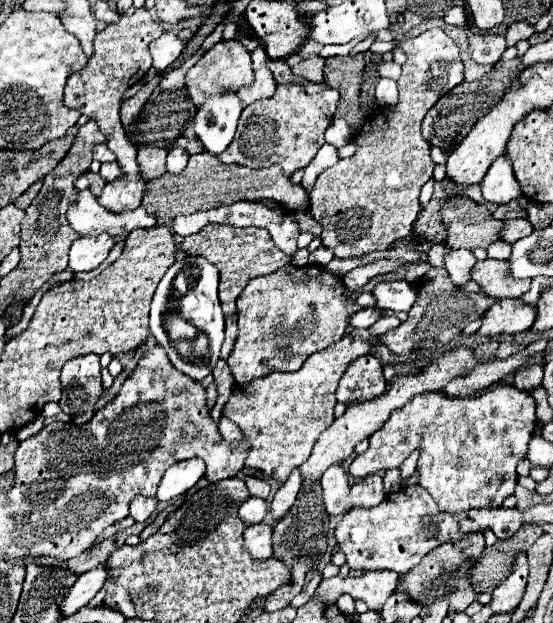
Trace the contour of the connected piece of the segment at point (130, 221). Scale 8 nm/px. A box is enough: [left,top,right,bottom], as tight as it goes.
[67,190,157,236]

